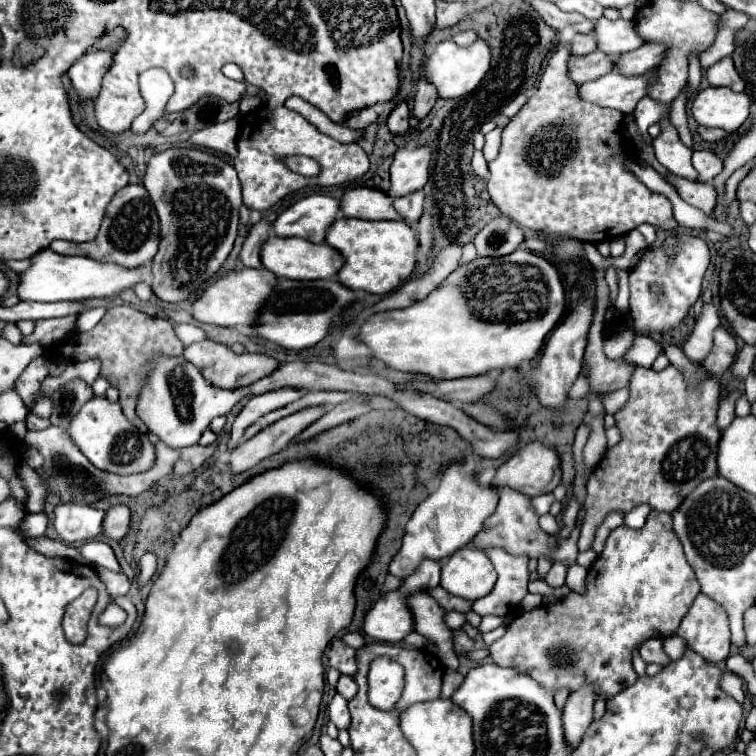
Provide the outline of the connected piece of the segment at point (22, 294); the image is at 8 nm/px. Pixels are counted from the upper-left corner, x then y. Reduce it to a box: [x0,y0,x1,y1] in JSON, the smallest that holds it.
[19,248,141,302]

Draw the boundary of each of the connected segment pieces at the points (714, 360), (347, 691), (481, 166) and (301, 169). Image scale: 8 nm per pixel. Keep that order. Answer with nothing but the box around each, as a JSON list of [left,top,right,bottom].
[[703,324,737,376],[337,674,357,700],[473,152,489,178],[289,156,319,176]]

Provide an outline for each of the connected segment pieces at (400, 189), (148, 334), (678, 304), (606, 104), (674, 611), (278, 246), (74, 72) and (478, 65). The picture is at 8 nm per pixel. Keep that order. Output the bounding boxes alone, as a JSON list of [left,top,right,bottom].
[[391,144,431,196],[67,316,183,432],[629,234,709,332],[579,72,653,114],[489,510,699,698],[261,236,343,280],[69,50,113,100],[421,38,491,98]]

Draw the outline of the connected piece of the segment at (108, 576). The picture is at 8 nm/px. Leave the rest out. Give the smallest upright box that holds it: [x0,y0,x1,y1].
[97,568,131,598]

